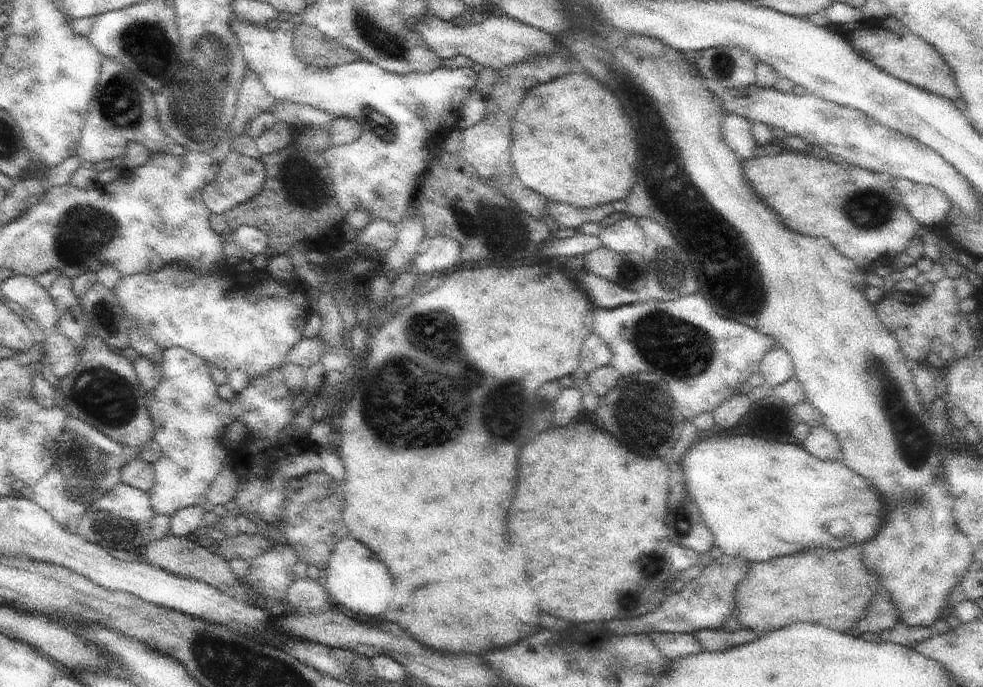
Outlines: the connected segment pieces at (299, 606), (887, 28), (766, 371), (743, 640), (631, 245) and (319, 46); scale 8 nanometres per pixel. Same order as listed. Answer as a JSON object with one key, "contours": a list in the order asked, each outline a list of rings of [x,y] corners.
{"contours":[[[[306,577],[297,578],[286,593],[286,601],[296,610],[313,611],[316,608],[327,610],[332,606],[331,598],[327,589],[323,588],[318,581]]],[[[890,14],[882,20],[878,17],[862,20],[861,25],[848,34],[847,38],[862,58],[872,61],[893,77],[942,95],[951,101],[960,102],[960,91],[953,70],[944,57],[894,15]]],[[[778,345],[764,355],[759,373],[764,379],[762,386],[770,390],[775,389],[795,376],[792,357],[787,350]]],[[[722,628],[718,630],[699,630],[694,632],[694,636],[703,650],[710,652],[730,650],[730,648],[752,642],[759,637],[755,632],[744,628],[735,632]]],[[[625,214],[616,216],[612,221],[606,222],[604,229],[599,236],[602,245],[607,246],[610,250],[617,253],[640,253],[645,249],[645,232],[642,227],[636,222],[633,215]]],[[[281,12],[274,20],[268,22],[267,27],[271,31],[277,31],[279,26],[290,24],[295,26],[294,52],[307,65],[325,69],[362,59],[355,50],[344,46],[335,38],[327,37],[314,26],[304,22],[300,15]]]]}

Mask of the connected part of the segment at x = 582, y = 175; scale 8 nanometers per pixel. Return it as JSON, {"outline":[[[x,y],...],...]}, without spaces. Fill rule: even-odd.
{"outline":[[[573,68],[564,76],[536,85],[532,90],[529,90],[520,108],[516,111],[511,122],[511,159],[513,167],[515,168],[514,174],[523,182],[524,186],[539,192],[549,201],[568,203],[575,207],[586,207],[587,209],[594,208],[598,205],[612,205],[616,200],[625,200],[635,185],[637,177],[637,154],[639,151],[639,144],[636,142],[637,137],[637,132],[632,128],[630,119],[626,116],[624,110],[622,110],[622,105],[616,96],[597,78],[584,72],[584,70]]]}

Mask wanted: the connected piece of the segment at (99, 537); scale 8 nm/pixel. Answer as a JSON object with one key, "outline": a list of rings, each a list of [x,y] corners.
{"outline":[[[121,482],[86,510],[78,534],[109,551],[122,549],[138,553],[154,540],[153,520],[157,514],[149,493]]]}

